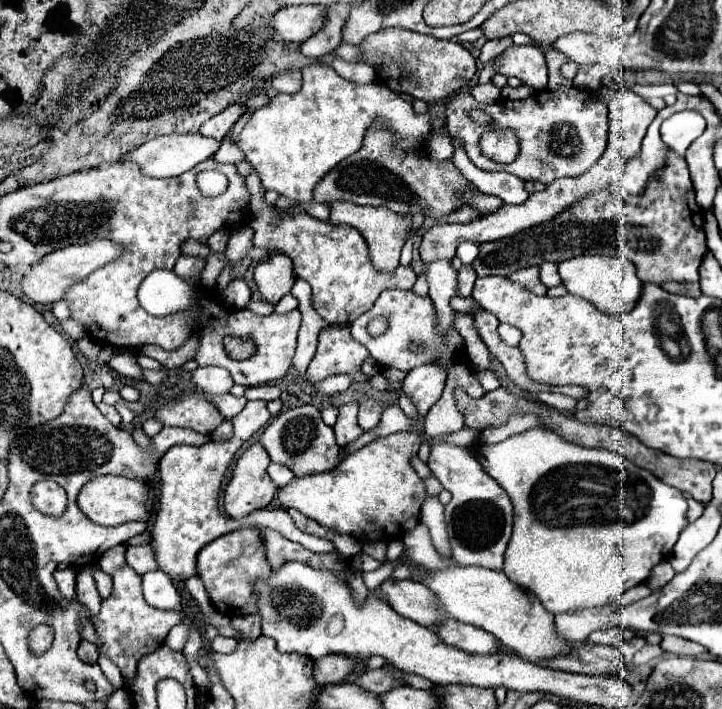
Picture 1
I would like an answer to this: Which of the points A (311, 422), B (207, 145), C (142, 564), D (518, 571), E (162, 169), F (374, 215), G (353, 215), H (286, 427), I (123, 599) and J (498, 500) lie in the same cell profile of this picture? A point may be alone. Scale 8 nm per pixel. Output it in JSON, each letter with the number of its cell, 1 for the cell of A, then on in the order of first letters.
{"A":1,"B":2,"C":3,"D":4,"E":2,"F":5,"G":5,"H":1,"I":6,"J":7}

